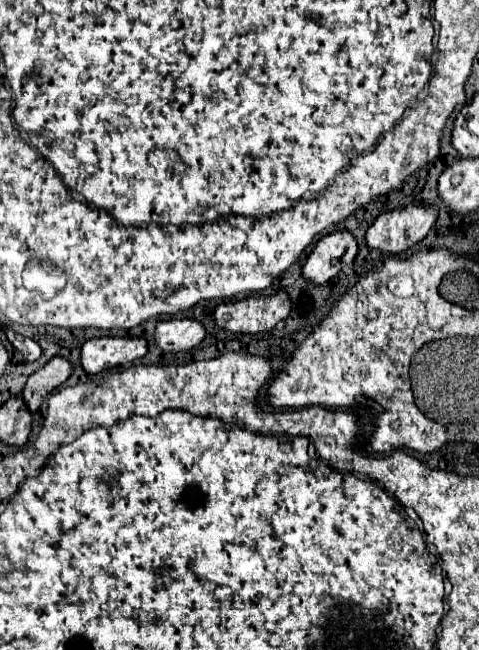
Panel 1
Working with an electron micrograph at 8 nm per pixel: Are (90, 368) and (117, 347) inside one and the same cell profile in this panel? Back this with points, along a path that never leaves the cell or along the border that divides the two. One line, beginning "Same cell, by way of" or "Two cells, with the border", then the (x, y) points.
Same cell, by way of (107, 353)

